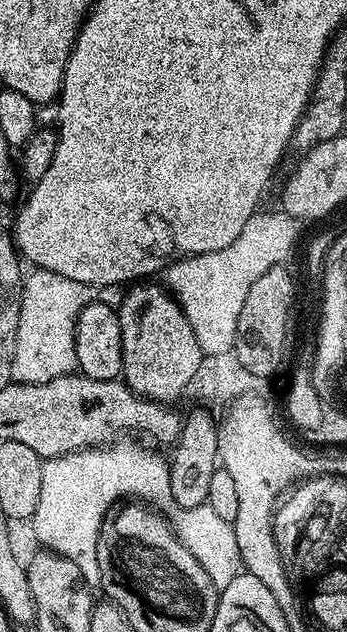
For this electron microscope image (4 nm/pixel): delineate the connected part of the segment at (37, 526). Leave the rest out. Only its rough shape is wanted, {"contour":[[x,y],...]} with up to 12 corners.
{"contour":[[134,439],[42,463],[34,533],[100,586],[123,499],[170,501],[167,458]]}

